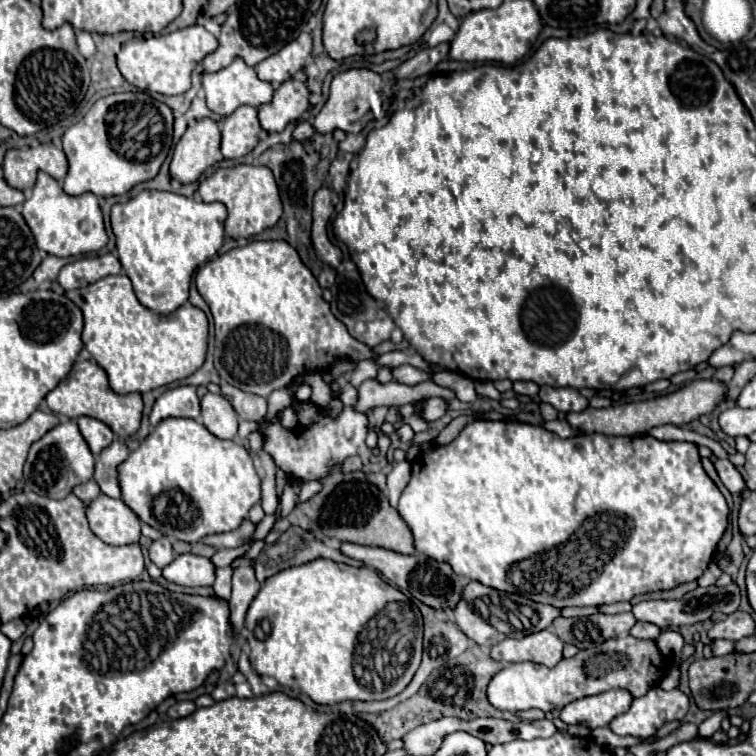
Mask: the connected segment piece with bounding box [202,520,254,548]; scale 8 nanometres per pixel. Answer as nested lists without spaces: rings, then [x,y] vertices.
[[[244,520],[240,528],[232,532],[224,532],[224,534],[212,534],[208,538],[202,538],[202,542],[214,548],[238,548],[246,540],[250,540],[252,534],[254,534],[254,524],[250,520]]]

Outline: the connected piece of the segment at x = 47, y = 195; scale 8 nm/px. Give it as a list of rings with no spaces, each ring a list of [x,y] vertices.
[[[46,172],[38,174],[38,180],[32,188],[32,196],[24,200],[22,206],[24,206],[22,216],[34,234],[36,246],[46,254],[62,256],[62,258],[80,256],[80,254],[96,252],[104,248],[108,242],[108,234],[104,228],[104,220],[96,196],[92,192],[80,196],[64,194],[58,180],[54,180]]]

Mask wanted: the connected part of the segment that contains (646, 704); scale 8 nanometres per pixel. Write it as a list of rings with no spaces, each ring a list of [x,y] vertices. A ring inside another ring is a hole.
[[[652,688],[648,690],[646,696],[642,698],[636,698],[630,706],[630,710],[626,714],[620,714],[616,716],[612,722],[610,722],[610,730],[618,736],[636,736],[636,738],[650,738],[654,736],[654,732],[666,724],[666,722],[672,722],[672,720],[682,720],[688,712],[688,696],[682,692],[682,690],[662,690],[662,688]]]

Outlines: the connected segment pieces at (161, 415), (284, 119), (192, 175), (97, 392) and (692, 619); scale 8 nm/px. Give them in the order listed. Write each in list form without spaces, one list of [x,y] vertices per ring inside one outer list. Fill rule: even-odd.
[[[178,386],[166,390],[152,408],[150,424],[156,426],[160,420],[178,416],[178,418],[192,418],[200,420],[200,400],[196,396],[194,386]]]
[[[282,82],[274,92],[272,102],[258,108],[258,122],[266,132],[282,132],[290,122],[298,120],[310,108],[310,90],[304,82]]]
[[[198,120],[178,140],[172,162],[170,176],[182,184],[196,182],[212,164],[220,152],[220,128],[214,120]]]
[[[78,360],[78,364],[74,366],[74,370],[68,374],[68,378],[64,378],[48,396],[46,402],[50,406],[52,412],[56,414],[64,414],[68,418],[80,418],[80,416],[92,416],[96,420],[102,420],[104,424],[108,424],[108,428],[120,436],[134,436],[140,428],[140,418],[142,418],[142,396],[138,392],[132,394],[116,394],[110,386],[108,386],[108,376],[106,372],[98,366],[92,364],[90,360]]]
[[[732,582],[728,586],[708,586],[708,588],[696,588],[692,592],[688,592],[684,598],[680,600],[648,600],[648,602],[640,602],[632,608],[634,616],[642,622],[652,622],[660,628],[678,628],[682,624],[698,624],[708,620],[714,612],[722,612],[722,614],[732,614],[738,610],[740,604],[740,590],[738,586]]]

